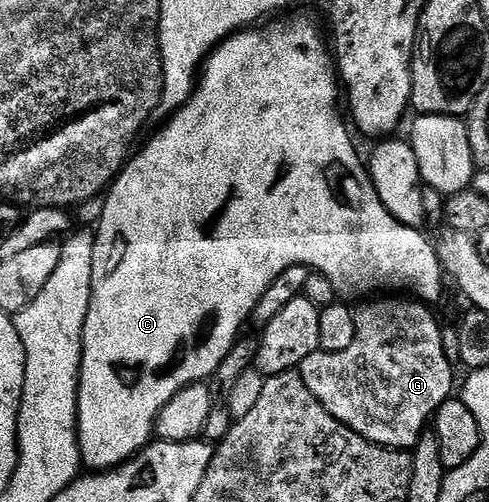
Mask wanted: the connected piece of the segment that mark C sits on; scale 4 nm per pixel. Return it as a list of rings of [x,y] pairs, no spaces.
[[[288,18],[288,19],[286,19],[286,20],[285,20],[285,22],[276,22],[276,23],[274,23],[274,24],[273,24],[273,26],[268,26],[268,27],[266,27],[266,28],[265,28],[265,30],[260,30],[260,29],[261,29],[261,28],[245,28],[245,29],[243,29],[243,30],[241,30],[241,31],[240,31],[240,33],[238,33],[238,34],[234,34],[234,35],[232,35],[232,37],[230,37],[230,38],[228,38],[228,39],[226,39],[226,40],[225,40],[225,42],[222,42],[222,43],[220,43],[220,45],[219,45],[219,46],[217,46],[217,47],[216,47],[216,49],[215,49],[215,50],[213,50],[213,51],[212,51],[212,53],[211,53],[211,54],[209,54],[209,55],[208,55],[208,57],[207,57],[207,59],[206,59],[206,61],[205,61],[205,63],[204,63],[204,65],[203,65],[203,67],[202,67],[202,73],[201,73],[201,74],[200,74],[200,75],[199,75],[199,78],[198,78],[198,81],[197,81],[197,83],[196,83],[196,92],[195,92],[195,94],[193,94],[193,95],[192,95],[192,99],[190,99],[190,101],[188,101],[188,102],[187,102],[187,104],[186,104],[186,105],[185,105],[185,106],[183,106],[183,108],[181,108],[181,109],[180,109],[180,110],[178,110],[178,111],[176,111],[176,113],[175,113],[175,114],[173,114],[173,115],[171,115],[171,117],[169,117],[169,118],[168,118],[168,119],[167,119],[167,121],[168,121],[168,123],[166,123],[166,124],[165,124],[165,126],[164,126],[164,128],[165,128],[165,130],[164,130],[164,131],[162,131],[162,132],[161,132],[161,134],[160,134],[160,135],[158,135],[158,136],[157,136],[157,138],[156,138],[156,140],[155,140],[155,141],[154,141],[154,142],[153,142],[153,143],[152,143],[152,144],[151,144],[151,145],[150,145],[150,146],[149,146],[149,147],[148,147],[148,148],[147,148],[147,149],[146,149],[146,150],[144,150],[144,151],[142,151],[142,152],[141,152],[141,154],[140,154],[140,155],[138,155],[138,156],[137,156],[137,158],[136,158],[136,155],[135,155],[135,157],[133,157],[133,158],[132,158],[132,159],[131,159],[131,161],[129,161],[129,162],[128,162],[128,163],[127,163],[127,165],[125,165],[125,167],[124,167],[124,169],[123,169],[123,170],[121,170],[121,171],[120,171],[120,177],[119,177],[119,178],[117,178],[117,179],[116,179],[116,181],[115,181],[115,182],[113,182],[113,183],[112,183],[112,185],[111,185],[111,187],[110,187],[110,189],[109,189],[109,190],[108,190],[108,191],[107,191],[107,194],[106,194],[106,199],[107,199],[107,198],[108,198],[108,203],[106,203],[106,204],[105,204],[105,206],[104,206],[104,215],[102,215],[102,216],[101,216],[101,218],[100,218],[100,230],[99,230],[99,229],[97,229],[97,230],[96,230],[96,231],[95,231],[95,235],[96,235],[96,251],[95,251],[95,252],[94,252],[94,268],[93,268],[93,269],[92,269],[92,299],[91,299],[91,300],[90,300],[90,312],[89,312],[89,313],[88,313],[88,316],[87,316],[87,322],[86,322],[86,328],[85,328],[85,329],[84,329],[84,355],[83,355],[83,356],[82,356],[82,364],[81,364],[81,365],[80,365],[80,396],[79,396],[79,412],[80,412],[80,416],[79,416],[79,424],[80,424],[80,452],[81,452],[81,460],[82,460],[82,462],[83,462],[83,465],[84,465],[84,466],[85,466],[85,467],[87,467],[87,469],[88,469],[88,470],[89,470],[89,471],[92,471],[92,472],[103,472],[103,471],[105,471],[105,470],[115,470],[115,469],[116,469],[116,467],[118,467],[118,466],[120,466],[120,465],[121,465],[121,464],[122,464],[122,463],[124,463],[124,462],[129,462],[129,460],[130,460],[130,459],[132,459],[132,458],[134,458],[134,457],[136,457],[136,455],[137,455],[137,454],[139,454],[139,453],[140,453],[140,451],[141,451],[141,450],[143,450],[143,449],[144,449],[144,447],[145,447],[145,446],[147,446],[147,445],[149,445],[149,443],[151,443],[151,442],[152,442],[152,441],[153,441],[153,438],[154,438],[154,431],[155,431],[155,430],[156,430],[156,429],[157,429],[157,426],[158,426],[158,419],[159,419],[159,416],[160,416],[160,413],[161,413],[161,412],[162,412],[162,410],[163,410],[163,409],[164,409],[164,408],[166,408],[166,404],[170,404],[170,400],[174,400],[174,396],[178,396],[178,392],[182,392],[182,390],[183,390],[183,389],[184,389],[184,388],[186,388],[186,387],[187,387],[187,386],[192,386],[192,385],[194,385],[194,384],[195,384],[195,383],[196,383],[196,382],[204,382],[204,381],[205,381],[205,380],[208,380],[208,379],[211,379],[211,378],[212,378],[212,377],[213,377],[213,375],[215,375],[215,373],[216,373],[216,369],[217,369],[217,368],[218,368],[218,364],[222,364],[222,360],[226,360],[226,356],[227,356],[227,355],[228,355],[228,354],[229,354],[229,352],[230,352],[230,351],[231,351],[231,350],[232,350],[232,345],[234,345],[234,343],[236,343],[236,342],[237,342],[237,340],[238,340],[238,339],[239,339],[239,338],[240,338],[240,337],[241,337],[241,334],[242,334],[242,331],[240,331],[240,329],[242,329],[242,328],[243,328],[243,326],[244,326],[244,321],[245,321],[245,322],[246,322],[246,323],[247,323],[247,322],[248,322],[248,321],[249,321],[249,319],[251,319],[251,316],[252,316],[252,310],[253,310],[253,308],[254,308],[254,307],[256,307],[256,305],[257,305],[257,304],[258,304],[258,300],[259,300],[259,299],[260,299],[260,298],[261,298],[261,297],[262,297],[262,296],[263,296],[263,295],[264,295],[264,293],[265,293],[265,292],[266,292],[266,288],[267,288],[267,287],[268,287],[268,286],[269,286],[269,285],[270,285],[270,284],[271,284],[271,282],[273,282],[273,280],[275,280],[275,278],[277,278],[277,276],[279,276],[279,274],[281,274],[281,273],[282,273],[282,272],[286,272],[286,268],[290,268],[290,267],[291,267],[291,266],[306,266],[306,267],[309,267],[309,268],[311,268],[311,269],[312,269],[312,270],[313,270],[313,271],[315,271],[315,273],[318,273],[318,274],[325,274],[325,275],[326,275],[326,277],[327,277],[327,278],[329,278],[329,280],[331,280],[331,282],[332,282],[332,283],[333,283],[333,284],[334,284],[334,288],[335,288],[335,289],[336,289],[336,293],[337,293],[337,295],[339,295],[339,297],[340,297],[340,298],[341,298],[341,299],[344,299],[344,300],[352,300],[352,299],[348,299],[348,298],[360,298],[360,299],[359,299],[359,300],[364,300],[364,299],[367,299],[367,298],[368,298],[368,297],[369,297],[369,296],[376,296],[376,295],[379,295],[379,294],[380,294],[380,293],[381,293],[381,292],[388,292],[388,291],[392,291],[392,292],[407,292],[407,293],[408,293],[408,294],[409,294],[409,295],[412,295],[412,296],[415,296],[415,297],[416,297],[416,298],[417,298],[417,299],[419,299],[419,301],[421,301],[421,302],[423,302],[423,303],[425,303],[425,304],[436,304],[436,301],[438,301],[438,300],[439,300],[439,298],[440,298],[440,293],[442,293],[442,292],[443,292],[443,290],[444,290],[444,282],[445,282],[445,278],[446,278],[446,275],[445,275],[445,273],[444,273],[444,271],[443,271],[443,269],[442,269],[442,267],[441,267],[441,264],[440,264],[440,258],[439,258],[439,256],[438,256],[438,255],[436,255],[436,247],[435,247],[435,245],[433,245],[433,243],[432,243],[432,242],[431,242],[431,241],[430,241],[430,238],[429,238],[429,242],[428,242],[428,238],[427,238],[427,236],[426,236],[426,235],[424,235],[424,234],[423,234],[423,233],[424,233],[424,232],[425,232],[425,231],[424,231],[424,230],[423,230],[423,229],[420,229],[420,228],[417,228],[417,227],[415,227],[415,226],[407,226],[407,225],[406,225],[406,224],[402,224],[402,223],[401,223],[401,222],[399,222],[399,221],[398,221],[398,220],[394,220],[394,216],[390,216],[390,212],[389,212],[389,211],[388,211],[388,209],[387,209],[387,208],[386,208],[386,204],[382,204],[382,200],[381,200],[381,199],[380,199],[380,197],[379,197],[379,196],[378,196],[378,192],[377,192],[377,191],[376,191],[376,189],[375,189],[375,188],[374,188],[374,184],[373,184],[373,183],[372,183],[372,178],[371,178],[371,176],[369,176],[369,174],[368,174],[368,167],[367,167],[367,165],[366,165],[366,162],[365,162],[365,159],[364,159],[364,158],[363,158],[363,157],[362,157],[362,158],[361,158],[361,159],[360,159],[360,154],[359,154],[359,152],[358,152],[358,151],[356,151],[356,142],[355,142],[355,140],[354,140],[354,139],[352,139],[352,134],[353,134],[353,131],[352,131],[352,130],[351,130],[351,129],[350,129],[350,126],[349,126],[349,123],[348,123],[348,122],[347,122],[347,121],[346,121],[346,118],[345,118],[345,122],[346,122],[346,123],[344,123],[344,118],[343,118],[343,116],[342,116],[342,115],[340,115],[340,106],[341,106],[341,110],[342,110],[342,82],[341,82],[341,79],[340,79],[340,78],[339,78],[339,77],[338,77],[338,63],[337,63],[337,61],[336,61],[336,59],[335,59],[335,57],[334,57],[334,54],[333,54],[333,51],[332,51],[332,50],[331,50],[331,49],[329,49],[329,47],[328,47],[328,50],[327,50],[327,48],[326,48],[326,47],[324,47],[324,38],[323,38],[323,36],[322,36],[322,35],[320,35],[320,30],[319,30],[319,28],[318,28],[318,27],[316,27],[316,26],[315,26],[315,24],[314,24],[314,23],[312,23],[312,22],[311,22],[311,20],[310,20],[310,19],[308,19],[308,18]]]

